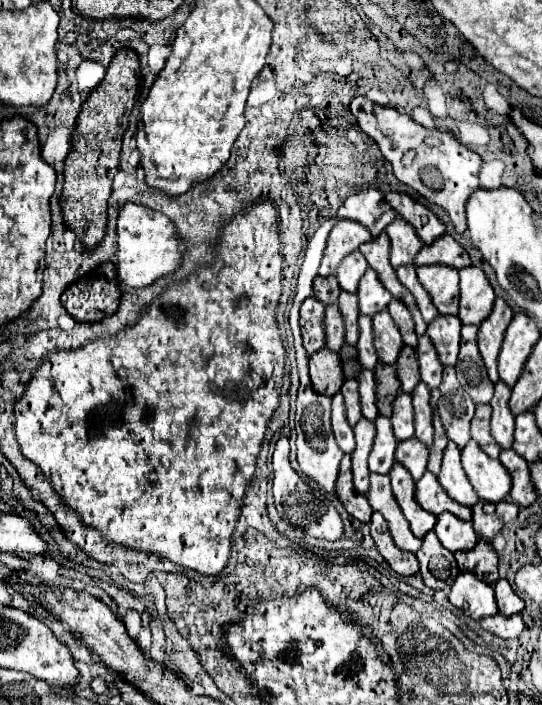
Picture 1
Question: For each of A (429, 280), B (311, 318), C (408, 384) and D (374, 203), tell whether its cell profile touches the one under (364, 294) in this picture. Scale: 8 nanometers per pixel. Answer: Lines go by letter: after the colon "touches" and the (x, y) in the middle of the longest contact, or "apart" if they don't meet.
A: apart
B: apart
C: apart
D: apart

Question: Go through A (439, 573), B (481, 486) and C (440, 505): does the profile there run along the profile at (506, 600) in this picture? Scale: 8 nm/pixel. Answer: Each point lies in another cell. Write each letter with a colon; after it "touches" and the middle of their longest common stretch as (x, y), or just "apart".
A: apart
B: apart
C: apart

